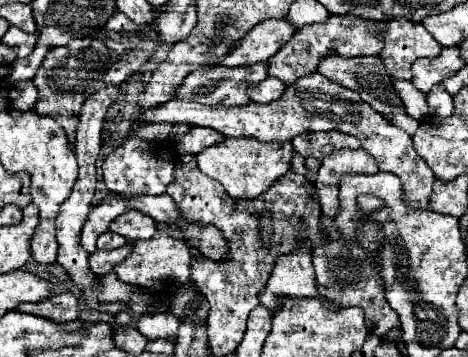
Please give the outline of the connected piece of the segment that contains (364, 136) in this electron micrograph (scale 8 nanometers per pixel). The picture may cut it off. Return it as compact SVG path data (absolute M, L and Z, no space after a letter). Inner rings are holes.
M313 73L307 77L297 79L297 83L289 85L285 89L285 95L273 103L261 105L261 103L249 103L245 107L209 107L193 101L173 99L161 107L145 109L143 111L147 123L157 121L169 121L169 123L189 123L189 125L201 125L211 127L219 131L225 137L253 137L263 143L285 143L291 141L295 135L301 135L305 131L317 133L317 131L341 131L357 137L365 151L375 159L379 171L389 171L397 175L403 183L403 199L413 209L427 209L431 187L435 181L433 171L423 163L423 159L415 153L411 135L397 129L391 123L385 123L385 119L373 111L359 95L357 91L345 89L329 79L325 79L321 73Z

